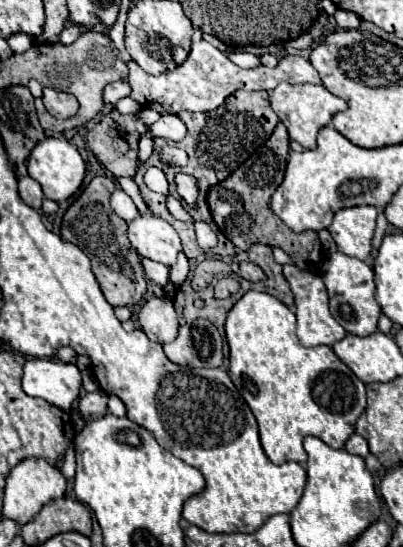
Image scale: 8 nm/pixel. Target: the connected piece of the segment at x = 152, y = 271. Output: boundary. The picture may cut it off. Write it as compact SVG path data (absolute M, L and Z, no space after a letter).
M142 258L142 266L144 266L146 276L148 276L154 284L162 286L164 290L172 290L172 288L174 288L174 284L172 284L170 278L168 278L168 268L166 268L166 266L162 266L162 264L158 264L158 262L150 260L150 258Z

